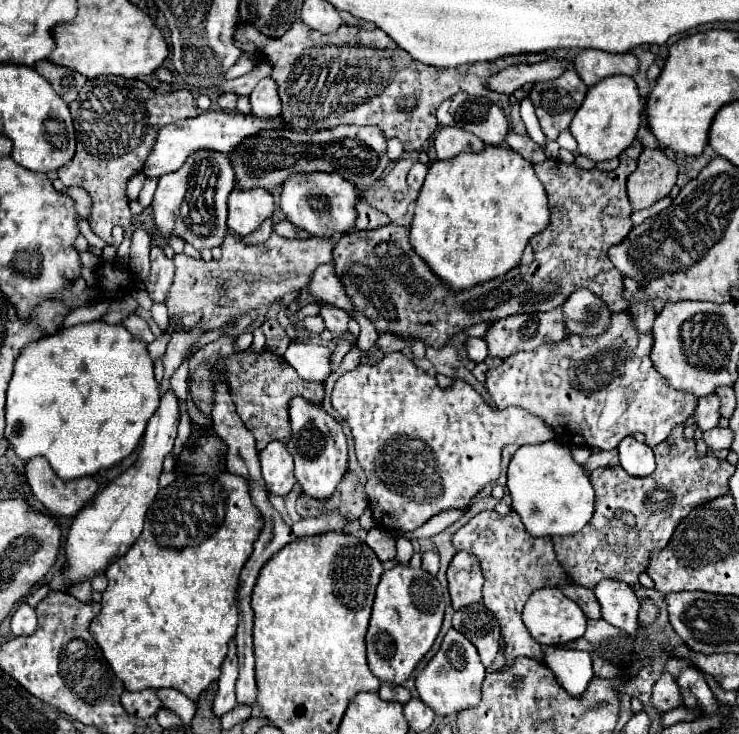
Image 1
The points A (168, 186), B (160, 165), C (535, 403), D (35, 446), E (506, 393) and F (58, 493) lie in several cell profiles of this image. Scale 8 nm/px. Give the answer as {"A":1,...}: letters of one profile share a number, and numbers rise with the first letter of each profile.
{"A":1,"B":2,"C":3,"D":4,"E":3,"F":5}

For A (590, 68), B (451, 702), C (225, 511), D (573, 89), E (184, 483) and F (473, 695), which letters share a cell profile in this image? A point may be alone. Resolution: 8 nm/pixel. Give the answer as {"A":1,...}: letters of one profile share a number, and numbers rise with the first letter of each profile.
{"A":1,"B":2,"C":3,"D":4,"E":3,"F":2}

